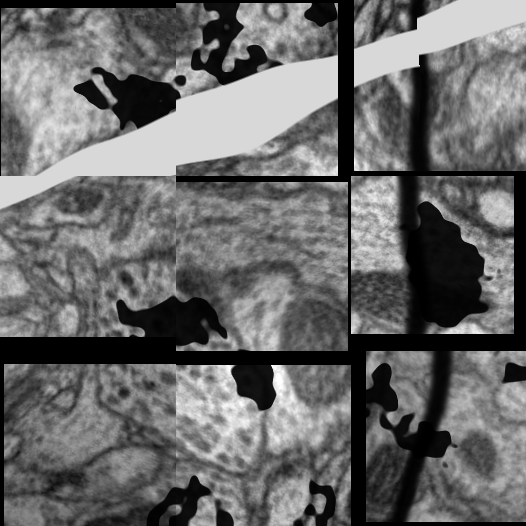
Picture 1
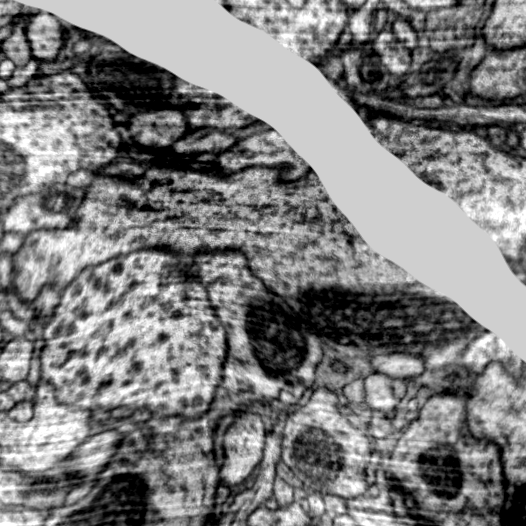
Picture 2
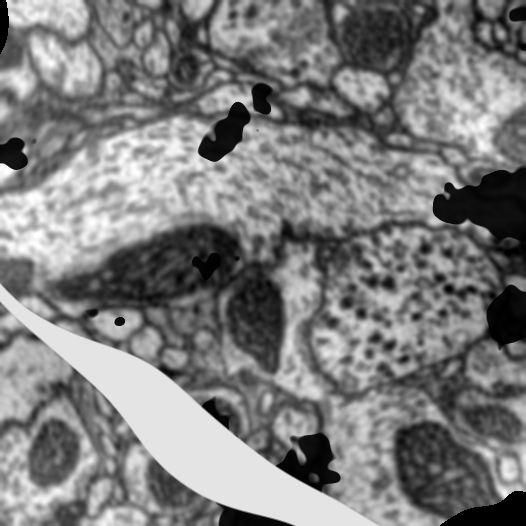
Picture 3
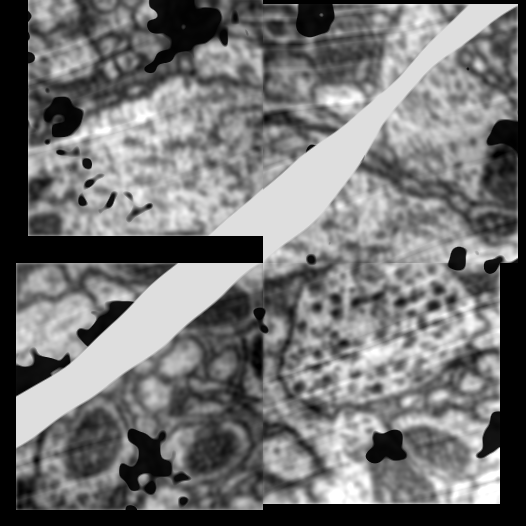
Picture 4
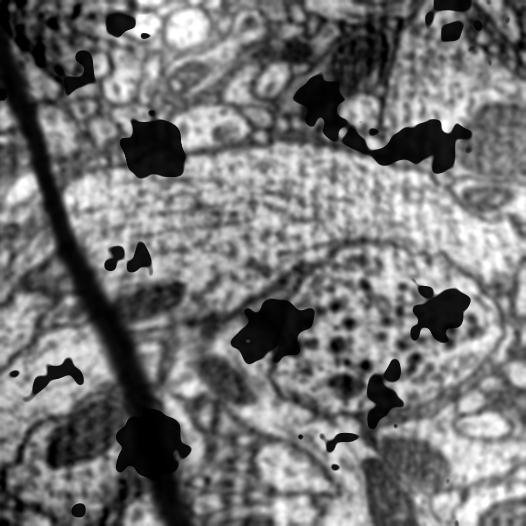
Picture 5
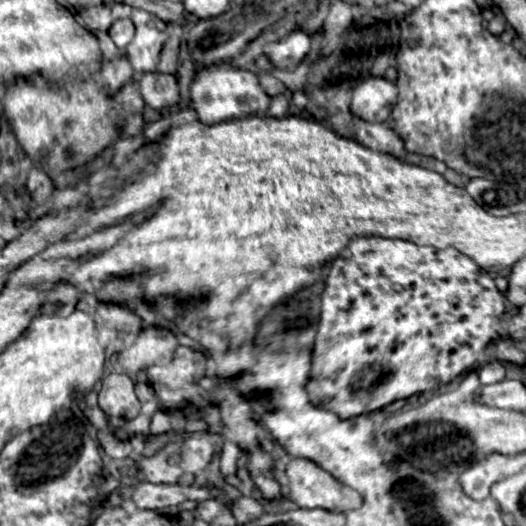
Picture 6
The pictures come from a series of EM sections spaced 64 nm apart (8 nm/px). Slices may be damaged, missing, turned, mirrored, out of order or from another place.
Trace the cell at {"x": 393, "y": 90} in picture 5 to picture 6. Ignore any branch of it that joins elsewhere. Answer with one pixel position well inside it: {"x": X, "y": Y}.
{"x": 459, "y": 92}

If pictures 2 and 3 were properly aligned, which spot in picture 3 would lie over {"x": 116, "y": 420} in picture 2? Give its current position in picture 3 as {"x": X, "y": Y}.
{"x": 433, "y": 373}

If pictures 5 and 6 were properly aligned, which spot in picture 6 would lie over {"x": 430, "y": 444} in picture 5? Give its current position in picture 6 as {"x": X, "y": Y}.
{"x": 458, "y": 422}

